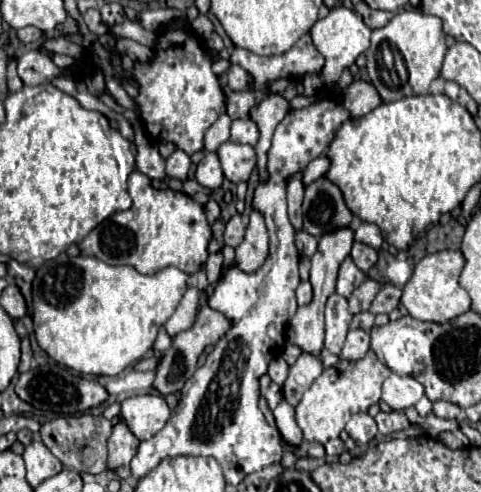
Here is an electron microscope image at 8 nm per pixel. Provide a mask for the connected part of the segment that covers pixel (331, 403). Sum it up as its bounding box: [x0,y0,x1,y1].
[297,350,391,444]

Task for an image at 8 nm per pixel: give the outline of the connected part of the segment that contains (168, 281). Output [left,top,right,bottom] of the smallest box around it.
[33,254,189,376]

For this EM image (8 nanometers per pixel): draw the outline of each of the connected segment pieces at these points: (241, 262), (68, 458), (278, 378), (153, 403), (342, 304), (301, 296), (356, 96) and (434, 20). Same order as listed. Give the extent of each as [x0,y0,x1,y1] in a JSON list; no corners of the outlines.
[[235,212,269,274],[39,414,113,474],[267,358,289,386],[121,394,171,440],[325,294,351,354],[297,282,313,306],[343,80,383,116],[371,8,447,94]]

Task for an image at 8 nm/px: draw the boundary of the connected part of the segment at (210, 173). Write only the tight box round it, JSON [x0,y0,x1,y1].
[195,152,223,188]

